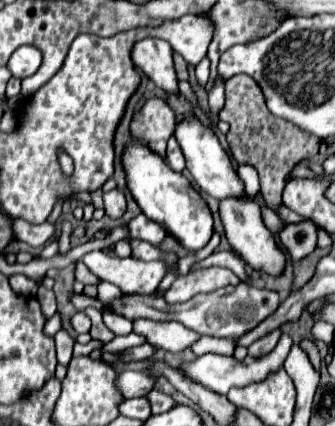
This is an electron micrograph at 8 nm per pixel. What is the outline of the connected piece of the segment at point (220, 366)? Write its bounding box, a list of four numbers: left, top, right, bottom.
[182,334,292,394]

